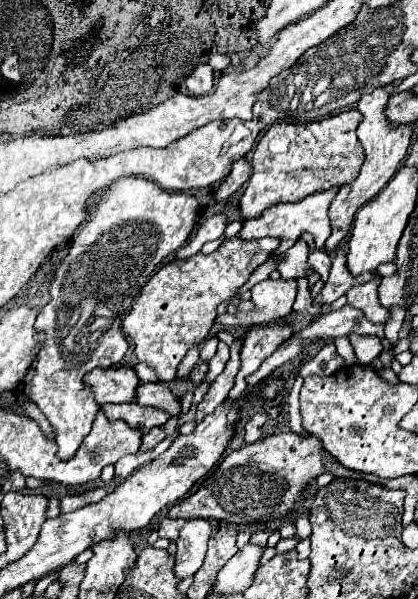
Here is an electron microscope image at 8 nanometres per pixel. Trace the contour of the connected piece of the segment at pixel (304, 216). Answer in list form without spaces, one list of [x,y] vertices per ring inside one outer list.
[[[331,189],[331,191],[311,195],[311,197],[303,199],[303,201],[299,201],[299,203],[279,203],[279,205],[267,209],[261,217],[243,221],[239,237],[245,239],[245,241],[261,239],[261,237],[277,237],[277,239],[281,239],[281,245],[277,247],[277,253],[285,253],[303,233],[311,233],[313,239],[315,239],[315,247],[321,249],[323,243],[327,241],[327,235],[331,233],[327,209],[329,209],[331,199],[335,197],[335,193],[337,193],[337,189]]]

